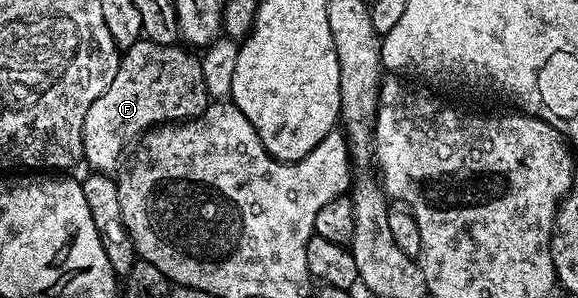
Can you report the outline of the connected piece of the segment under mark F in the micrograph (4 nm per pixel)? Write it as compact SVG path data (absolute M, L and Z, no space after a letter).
M142 37L123 51L115 81L87 109L81 130L84 162L89 162L97 173L116 172L126 158L128 143L136 144L152 128L202 115L210 102L207 85L203 85L201 60L196 54L184 51L181 45L152 43Z

